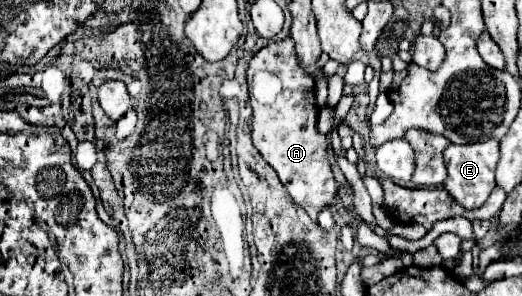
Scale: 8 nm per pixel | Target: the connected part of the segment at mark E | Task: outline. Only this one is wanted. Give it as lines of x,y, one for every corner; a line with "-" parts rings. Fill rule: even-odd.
486,140
486,142
474,142
474,144
450,144
446,148
444,154
444,162
446,162
447,179
444,187
455,201
466,208
480,208
486,198
490,196
490,192
494,190
496,182
494,182
494,170
500,158
500,142
498,140

